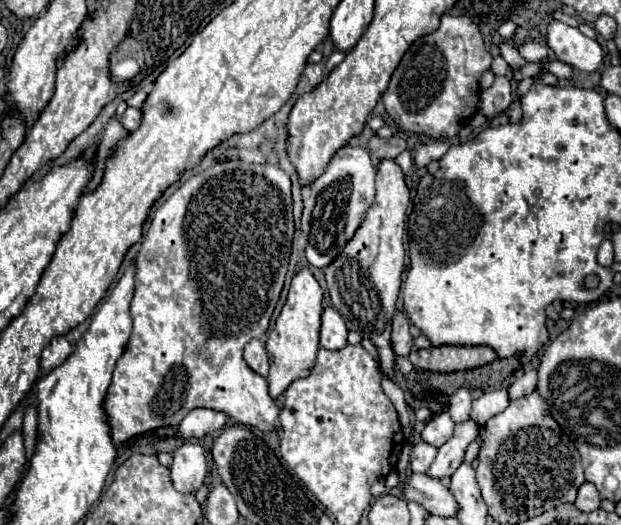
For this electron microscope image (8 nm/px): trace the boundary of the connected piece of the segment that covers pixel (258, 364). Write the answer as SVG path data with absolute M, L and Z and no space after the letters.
M255 338L251 340L247 346L245 346L245 352L243 352L243 360L247 362L247 366L257 372L259 376L267 376L269 372L269 358L267 358L267 350L265 346Z

